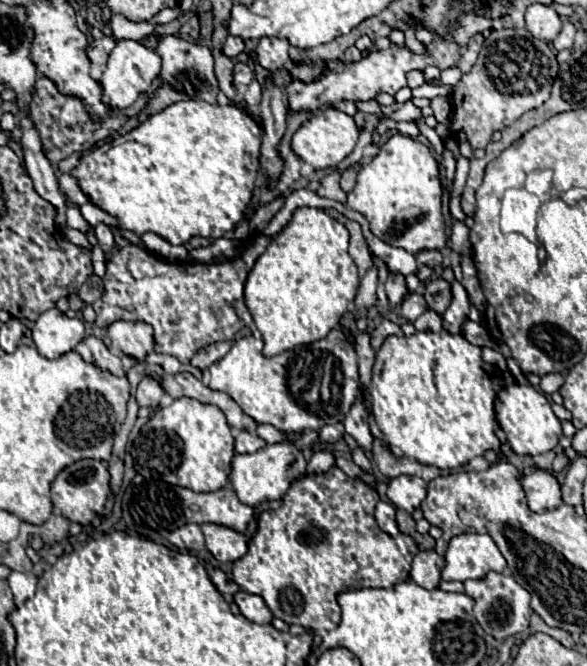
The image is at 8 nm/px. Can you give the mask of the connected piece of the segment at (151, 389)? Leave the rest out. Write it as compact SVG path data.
M150 376L142 378L142 382L138 384L138 392L136 392L138 406L156 408L160 404L162 396L164 396L164 390L162 390L162 386L154 378L150 378Z

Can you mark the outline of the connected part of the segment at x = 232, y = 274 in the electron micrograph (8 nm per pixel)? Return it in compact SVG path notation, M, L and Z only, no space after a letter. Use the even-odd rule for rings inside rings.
M256 236L252 244L234 260L218 262L218 264L198 264L198 262L162 262L162 258L142 250L134 244L128 244L116 250L106 262L104 276L104 294L98 298L92 308L96 312L96 326L106 328L116 320L142 320L154 328L154 350L158 354L170 354L180 362L190 362L190 358L204 346L210 346L218 340L232 340L238 330L252 324L252 316L244 304L244 284L246 278L256 264L258 256L268 248L272 236Z

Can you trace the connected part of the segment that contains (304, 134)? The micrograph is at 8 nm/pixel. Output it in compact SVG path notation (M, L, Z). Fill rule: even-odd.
M326 108L318 114L314 114L308 122L304 122L300 126L300 130L294 134L292 138L292 150L306 162L312 164L316 170L324 170L324 168L334 168L336 164L340 164L346 156L352 154L356 140L358 140L360 130L356 128L352 116L336 110L336 108Z

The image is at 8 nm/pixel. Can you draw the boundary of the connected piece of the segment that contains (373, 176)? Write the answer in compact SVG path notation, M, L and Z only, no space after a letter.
M394 134L380 146L372 162L358 170L356 186L348 194L348 208L364 214L372 232L394 248L418 254L422 250L442 250L446 246L440 166L430 148L410 136Z

